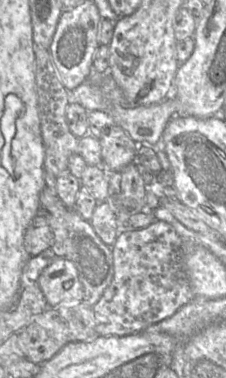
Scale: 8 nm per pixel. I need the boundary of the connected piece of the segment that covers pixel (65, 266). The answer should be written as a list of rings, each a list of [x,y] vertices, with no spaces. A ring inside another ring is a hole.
[[[56,257],[43,270],[37,283],[49,307],[60,306],[64,303],[79,303],[84,296],[77,269],[65,258]]]

